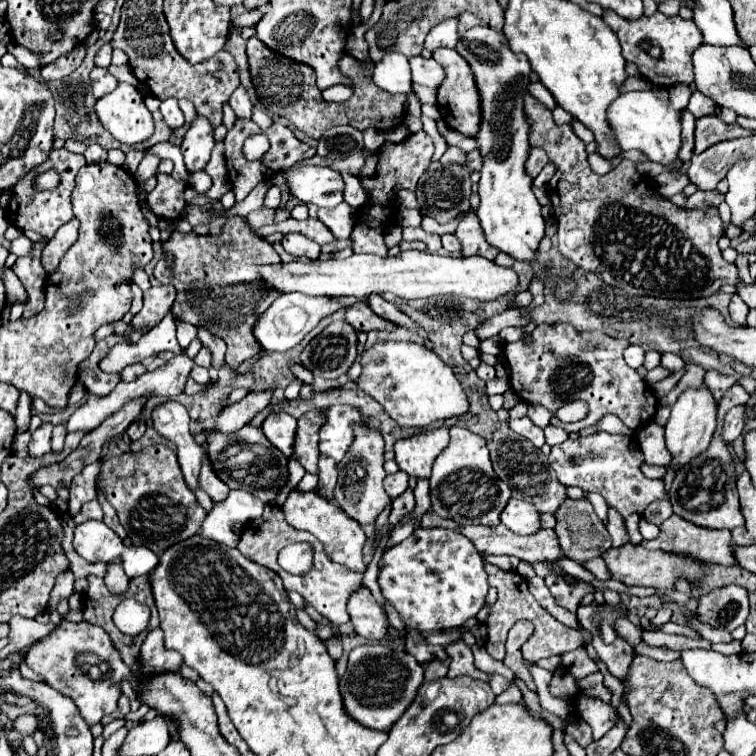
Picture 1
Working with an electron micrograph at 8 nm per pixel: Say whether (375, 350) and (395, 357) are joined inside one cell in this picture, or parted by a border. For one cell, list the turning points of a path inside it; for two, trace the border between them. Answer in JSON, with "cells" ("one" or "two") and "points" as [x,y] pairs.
{"cells":"one","points":[[385,349]]}

